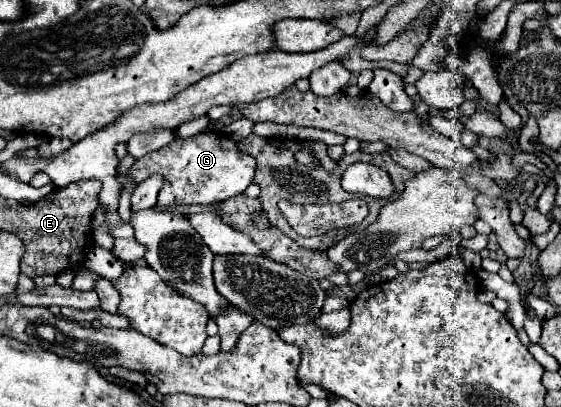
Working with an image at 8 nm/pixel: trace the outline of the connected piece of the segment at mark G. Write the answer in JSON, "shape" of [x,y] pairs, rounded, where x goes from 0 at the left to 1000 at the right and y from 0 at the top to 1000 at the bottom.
{"shape":[[[362,322],[333,342],[316,342],[291,366],[244,391],[234,415],[234,430],[244,450],[262,440],[269,425],[287,425],[294,435],[280,504],[373,504],[437,474],[455,435],[455,396],[447,381],[422,366],[422,346],[415,337],[401,327]]]}

